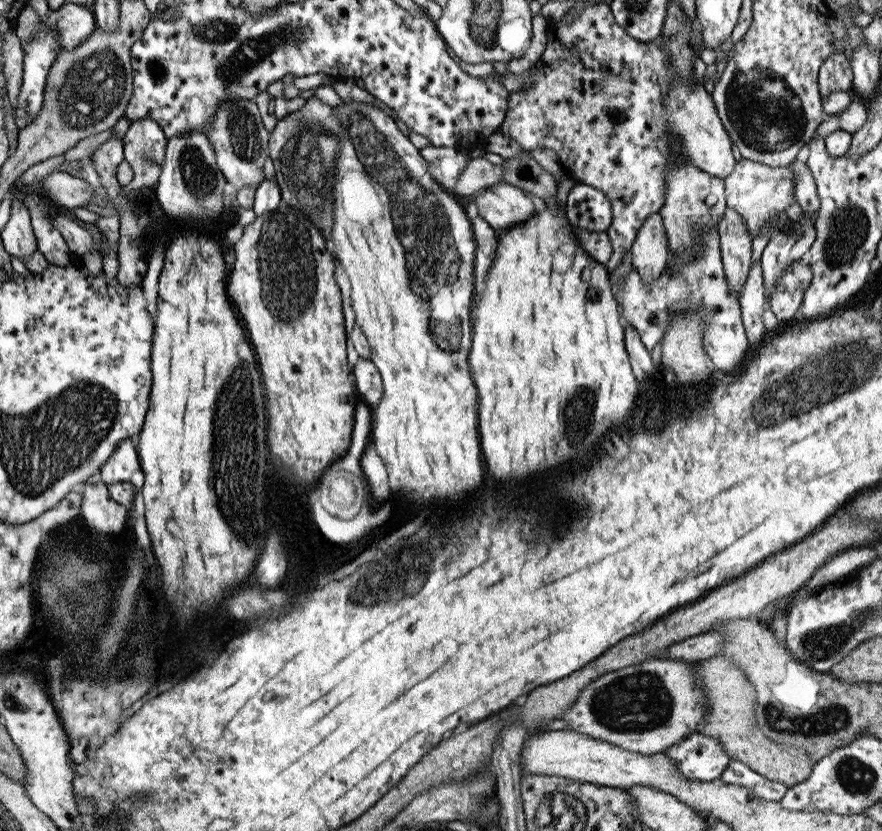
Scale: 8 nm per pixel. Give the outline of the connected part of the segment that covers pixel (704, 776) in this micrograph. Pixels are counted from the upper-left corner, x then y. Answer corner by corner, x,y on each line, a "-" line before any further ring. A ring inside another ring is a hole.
696,732
664,753
687,779
695,781
718,779
732,759
718,739

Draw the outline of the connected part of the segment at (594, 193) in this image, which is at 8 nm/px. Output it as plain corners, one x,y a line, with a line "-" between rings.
578,183
566,196
565,210
570,224
596,232
605,232
611,225
611,204
601,190

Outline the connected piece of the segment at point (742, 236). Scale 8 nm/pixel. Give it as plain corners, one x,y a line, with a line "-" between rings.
731,208
725,209
717,229
727,288
729,292
741,292
752,266
754,237
749,234
743,218

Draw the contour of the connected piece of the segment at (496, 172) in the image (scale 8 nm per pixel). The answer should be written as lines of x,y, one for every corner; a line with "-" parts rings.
478,158
469,160
466,169
458,177
456,186
451,192
456,197
475,195
505,181
501,166
494,166
485,158

